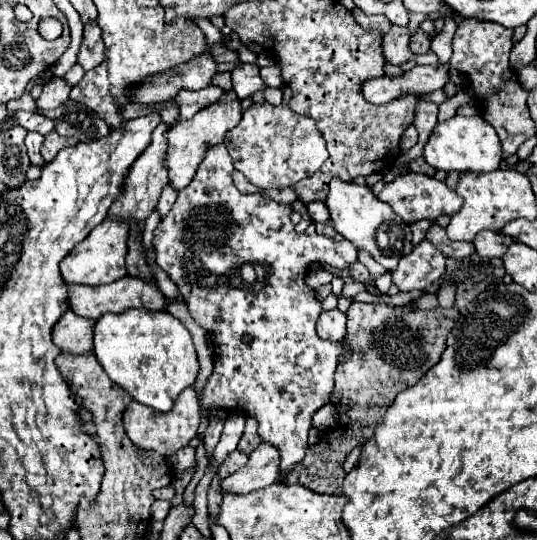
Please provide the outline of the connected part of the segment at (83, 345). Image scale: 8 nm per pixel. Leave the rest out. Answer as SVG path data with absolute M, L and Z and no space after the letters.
M68 310L54 326L54 342L68 354L92 354L94 352L94 322L78 318Z

